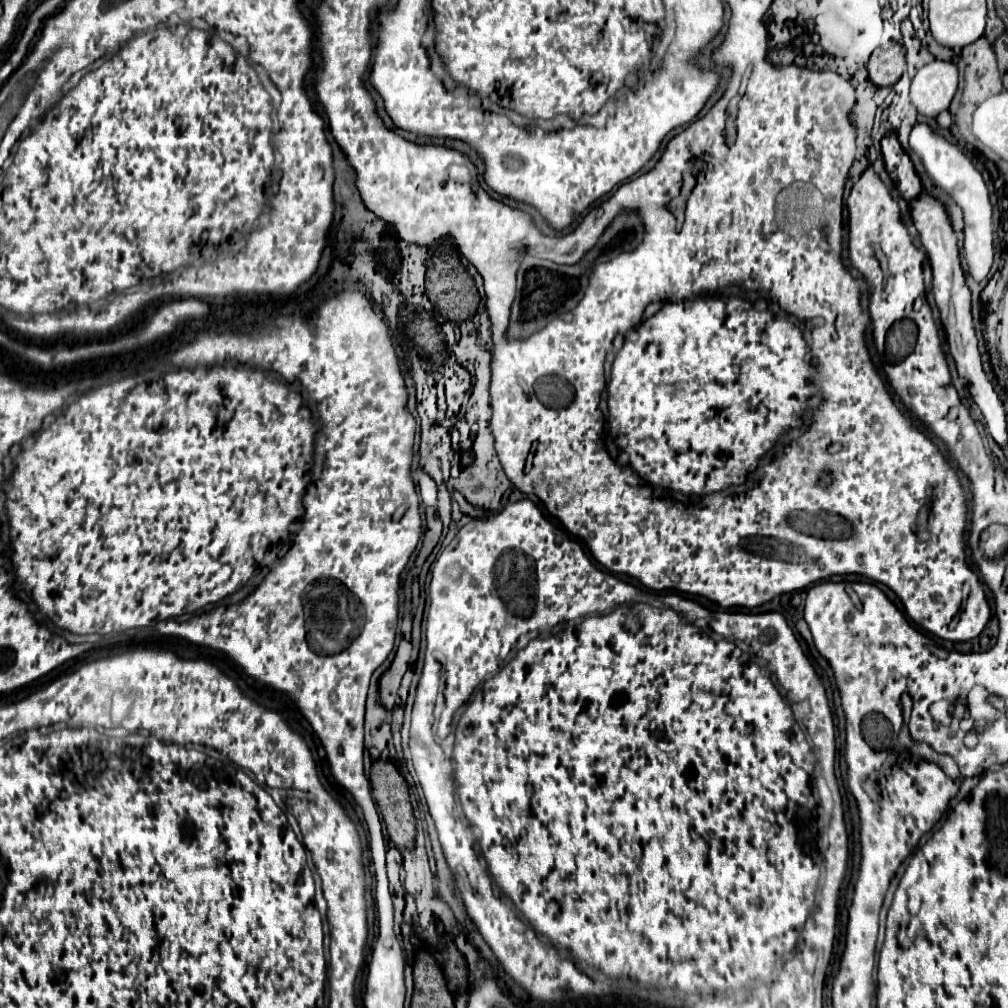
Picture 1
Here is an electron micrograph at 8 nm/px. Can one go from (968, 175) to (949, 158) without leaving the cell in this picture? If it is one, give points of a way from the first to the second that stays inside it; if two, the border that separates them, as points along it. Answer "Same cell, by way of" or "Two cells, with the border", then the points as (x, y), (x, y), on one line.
Same cell, by way of (959, 165)

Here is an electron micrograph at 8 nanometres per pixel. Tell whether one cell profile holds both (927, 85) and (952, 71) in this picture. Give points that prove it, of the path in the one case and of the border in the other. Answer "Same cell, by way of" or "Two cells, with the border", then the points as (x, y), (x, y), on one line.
Same cell, by way of (939, 77)

